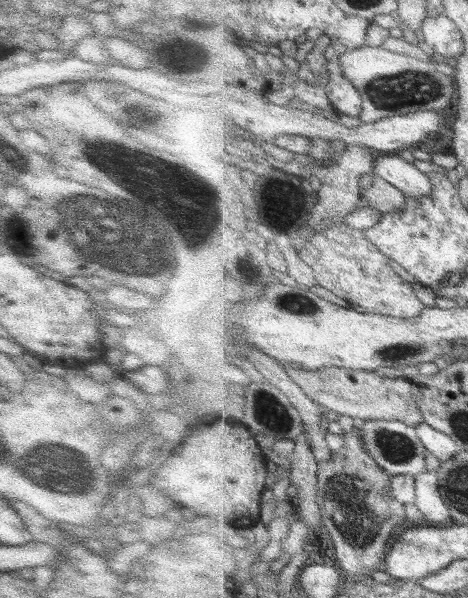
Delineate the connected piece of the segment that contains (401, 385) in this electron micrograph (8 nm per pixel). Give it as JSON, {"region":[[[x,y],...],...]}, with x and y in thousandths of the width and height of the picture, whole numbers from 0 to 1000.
{"region":[[[609,612],[615,625],[654,652],[654,659],[692,679],[697,687],[714,686],[759,702],[853,702],[893,714],[910,707],[902,684],[885,662],[876,634],[833,634],[803,620],[739,619],[735,615],[688,615],[679,620],[654,620],[637,612]]]}

